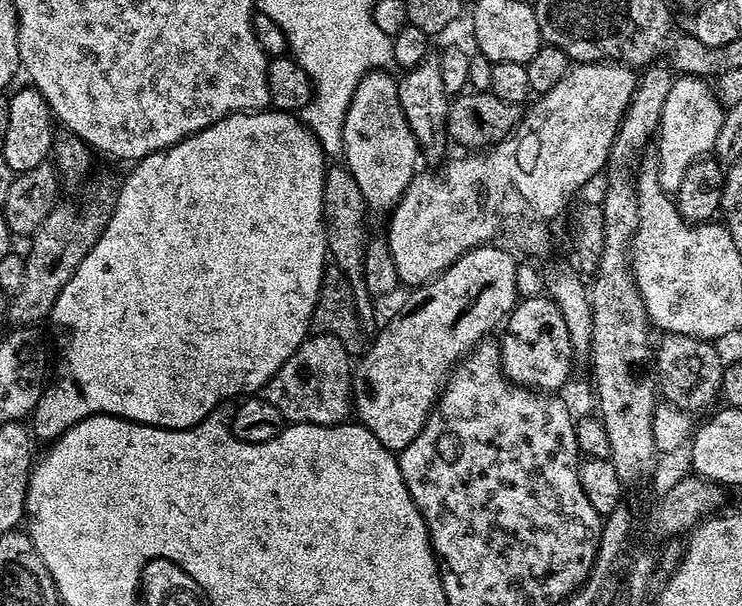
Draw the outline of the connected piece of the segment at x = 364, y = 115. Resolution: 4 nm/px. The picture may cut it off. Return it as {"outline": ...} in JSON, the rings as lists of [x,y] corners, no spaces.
{"outline":[[[376,69],[373,72],[368,72],[363,76],[359,83],[358,89],[354,92],[354,97],[351,98],[350,109],[346,112],[346,121],[343,123],[343,144],[344,144],[344,164],[350,171],[354,180],[358,183],[362,196],[366,202],[366,207],[369,211],[385,212],[389,213],[394,207],[401,201],[405,191],[411,183],[413,177],[416,175],[418,168],[416,168],[417,162],[420,162],[419,144],[415,138],[413,132],[410,130],[409,122],[406,120],[405,112],[402,110],[399,81],[393,76],[389,75],[390,72],[386,70]]]}

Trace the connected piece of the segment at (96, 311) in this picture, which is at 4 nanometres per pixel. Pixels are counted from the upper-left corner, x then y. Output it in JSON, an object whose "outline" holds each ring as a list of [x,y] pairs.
{"outline":[[[279,110],[235,112],[186,137],[173,148],[144,157],[133,168],[136,169],[125,178],[124,185],[119,185],[116,208],[106,230],[90,254],[86,254],[74,278],[66,282],[62,294],[58,294],[58,302],[52,307],[51,319],[57,320],[72,335],[68,340],[68,376],[72,380],[60,380],[43,393],[30,420],[37,441],[55,441],[87,416],[118,416],[135,424],[152,424],[155,428],[194,428],[224,400],[259,393],[256,391],[267,386],[286,358],[308,339],[313,327],[312,315],[329,259],[323,216],[326,157],[316,135],[304,125],[303,119]]]}

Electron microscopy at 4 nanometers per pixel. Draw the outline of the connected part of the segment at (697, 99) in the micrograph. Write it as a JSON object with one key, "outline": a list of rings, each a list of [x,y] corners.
{"outline":[[[687,74],[673,79],[658,129],[661,166],[658,180],[665,189],[679,189],[688,175],[689,168],[697,160],[707,157],[712,147],[714,149],[717,147],[725,115],[725,105],[720,103],[719,96],[707,79]]]}

